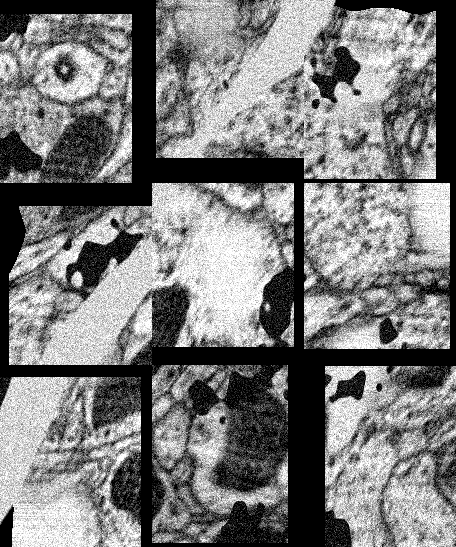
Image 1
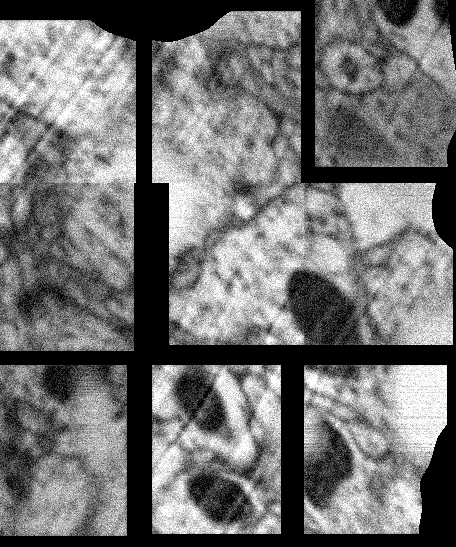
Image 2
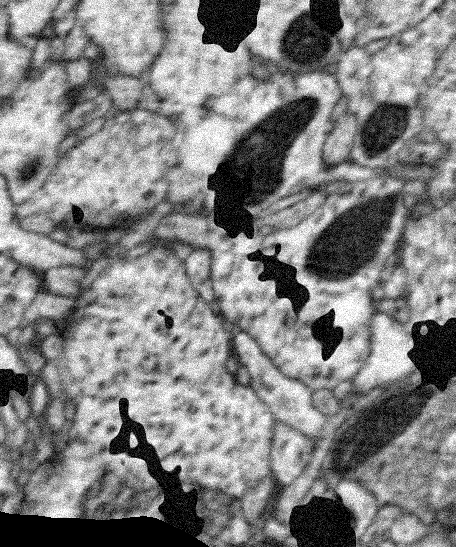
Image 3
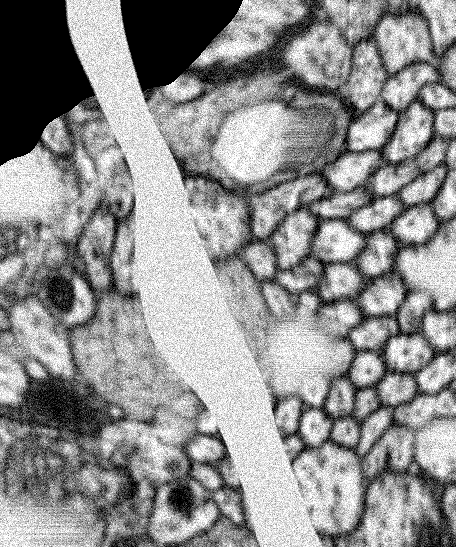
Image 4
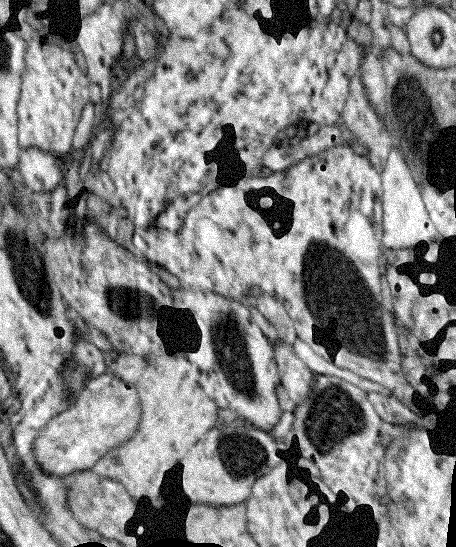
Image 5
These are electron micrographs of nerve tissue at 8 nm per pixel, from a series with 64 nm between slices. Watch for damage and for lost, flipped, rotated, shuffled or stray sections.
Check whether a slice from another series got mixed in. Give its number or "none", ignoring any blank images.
4

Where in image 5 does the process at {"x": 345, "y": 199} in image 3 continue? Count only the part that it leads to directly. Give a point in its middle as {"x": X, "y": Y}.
{"x": 317, "y": 233}

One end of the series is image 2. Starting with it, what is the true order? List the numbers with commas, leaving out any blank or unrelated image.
2, 5, 1, 3

